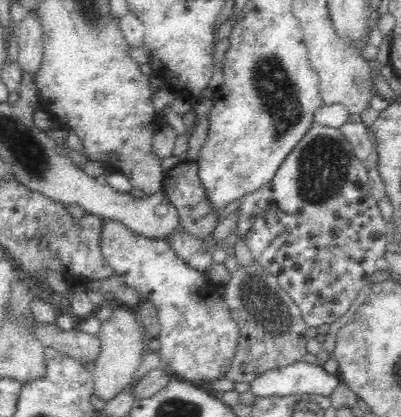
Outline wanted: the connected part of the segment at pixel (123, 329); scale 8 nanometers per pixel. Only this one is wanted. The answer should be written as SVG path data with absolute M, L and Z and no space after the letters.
M116 305L112 315L101 324L97 336L102 342L102 347L98 351L98 359L95 361L95 368L92 372L95 384L94 395L98 395L102 401L110 401L130 385L147 352L148 341L134 310L127 309L125 306Z

